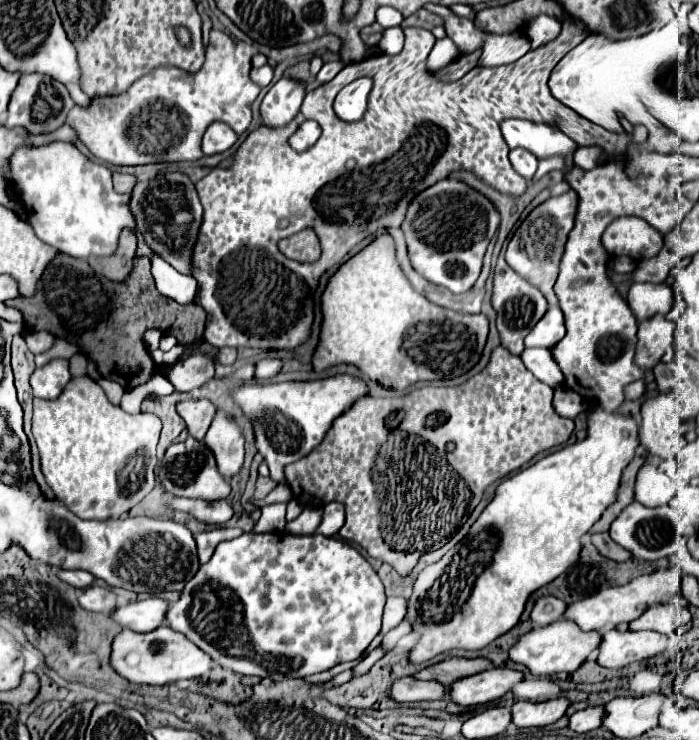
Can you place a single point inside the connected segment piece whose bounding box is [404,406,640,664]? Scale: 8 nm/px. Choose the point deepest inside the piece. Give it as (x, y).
(529, 534)

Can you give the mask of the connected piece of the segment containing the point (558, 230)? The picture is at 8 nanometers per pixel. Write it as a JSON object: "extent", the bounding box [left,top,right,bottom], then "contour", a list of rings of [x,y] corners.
{"extent":[506,190,578,306],"contour":[[[568,190],[560,196],[552,196],[540,206],[536,206],[524,222],[518,226],[514,236],[508,242],[506,248],[506,262],[520,274],[524,276],[532,286],[540,288],[544,298],[548,300],[548,306],[558,304],[556,294],[554,294],[554,282],[558,276],[558,264],[564,254],[564,244],[568,240],[568,234],[574,226],[574,216],[578,208],[578,194],[574,190]]]}

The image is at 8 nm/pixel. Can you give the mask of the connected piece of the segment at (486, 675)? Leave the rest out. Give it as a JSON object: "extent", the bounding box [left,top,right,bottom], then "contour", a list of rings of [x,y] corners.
{"extent":[450,668,524,706],"contour":[[[490,668],[480,674],[456,680],[450,686],[450,698],[462,706],[478,706],[502,698],[524,678],[522,672],[512,668]]]}

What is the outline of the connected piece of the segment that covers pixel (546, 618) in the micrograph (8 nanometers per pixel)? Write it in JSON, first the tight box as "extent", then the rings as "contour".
{"extent":[530,596,566,626],"contour":[[[542,596],[534,604],[534,610],[530,616],[536,626],[548,626],[548,624],[560,620],[564,610],[566,610],[566,604],[562,600],[558,600],[556,596]]]}

